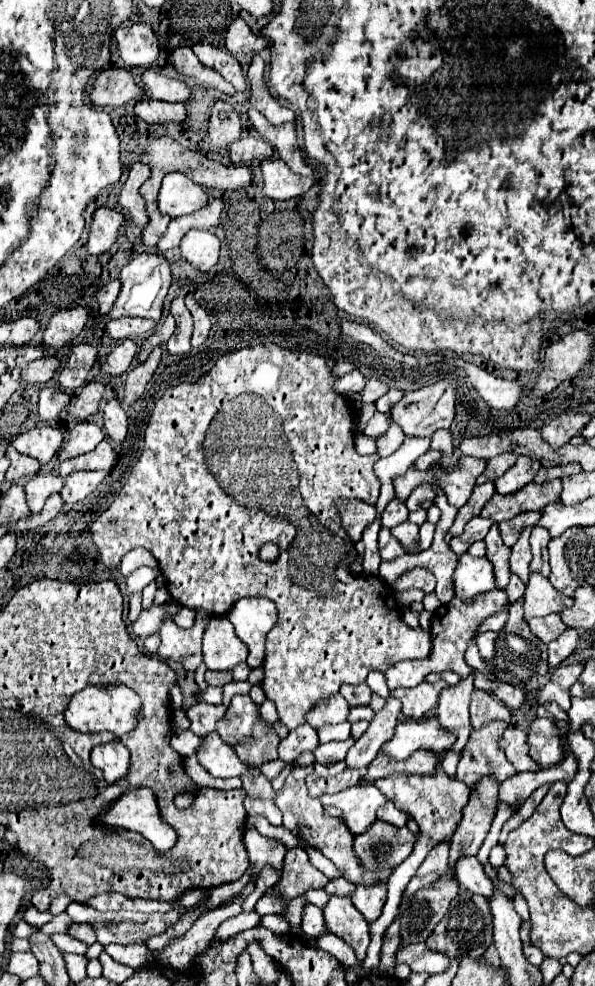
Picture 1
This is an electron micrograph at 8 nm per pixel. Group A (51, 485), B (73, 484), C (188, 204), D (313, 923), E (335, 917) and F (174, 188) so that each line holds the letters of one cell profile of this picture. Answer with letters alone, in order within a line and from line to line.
A
B
C F
D
E

